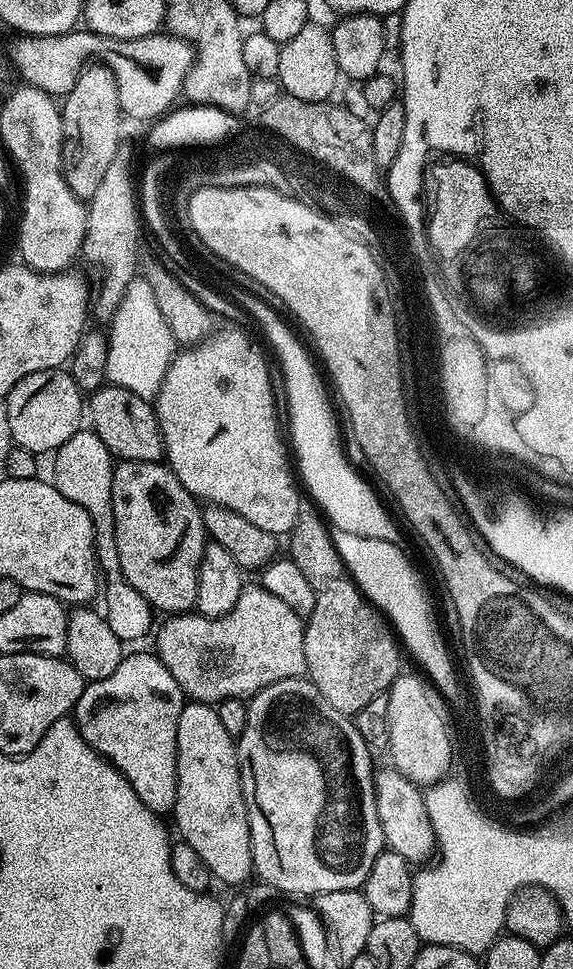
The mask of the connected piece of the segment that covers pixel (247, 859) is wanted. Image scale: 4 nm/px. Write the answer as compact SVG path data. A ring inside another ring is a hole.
M199 702L185 703L182 714L178 718L178 742L176 743L176 806L174 817L176 816L176 828L180 831L179 839L188 844L206 862L206 866L212 871L213 877L224 884L247 885L253 879L254 869L252 867L252 851L250 850L250 826L248 825L248 811L244 801L244 791L240 785L240 767L236 757L236 740L222 726L222 721L218 719L215 707L211 704L201 704Z

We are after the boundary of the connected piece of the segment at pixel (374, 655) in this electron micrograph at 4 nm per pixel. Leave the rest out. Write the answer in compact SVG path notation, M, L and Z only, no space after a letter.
M348 578L327 581L317 591L316 605L304 626L304 649L307 679L318 686L318 694L334 710L349 718L355 717L366 702L385 695L402 672L402 648L392 625Z

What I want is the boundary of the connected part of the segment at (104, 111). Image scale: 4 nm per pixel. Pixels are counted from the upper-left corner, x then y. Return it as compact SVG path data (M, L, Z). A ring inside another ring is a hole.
M89 62L78 74L78 82L63 97L60 108L62 118L62 162L64 177L75 196L90 198L98 190L98 182L106 174L114 154L122 146L120 140L120 99L114 74L105 64Z

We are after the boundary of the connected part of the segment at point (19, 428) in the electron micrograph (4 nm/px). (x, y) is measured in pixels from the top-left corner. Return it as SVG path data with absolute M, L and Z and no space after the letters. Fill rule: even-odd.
M64 368L42 370L22 378L6 397L13 445L37 454L52 454L70 441L86 420L86 400L80 397L80 389L81 385Z

